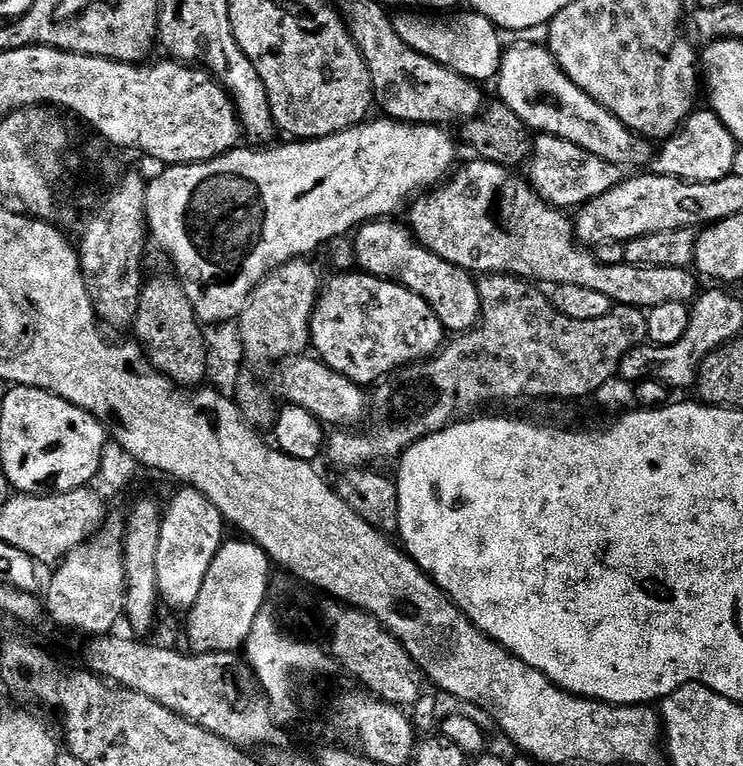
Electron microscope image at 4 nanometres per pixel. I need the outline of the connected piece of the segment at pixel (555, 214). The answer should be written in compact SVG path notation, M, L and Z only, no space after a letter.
M472 158L469 164L458 168L439 186L417 195L411 201L412 209L408 212L407 223L412 236L418 244L432 251L438 258L473 274L507 274L529 282L544 280L545 285L570 284L582 286L586 290L598 290L598 294L606 294L606 298L610 298L613 305L637 310L647 310L662 302L688 304L696 299L697 277L687 267L650 264L641 266L633 262L603 264L598 257L591 256L588 253L591 251L577 241L573 221L569 217L567 220L564 217L567 215L561 209L543 200L527 179L519 180L511 167Z

